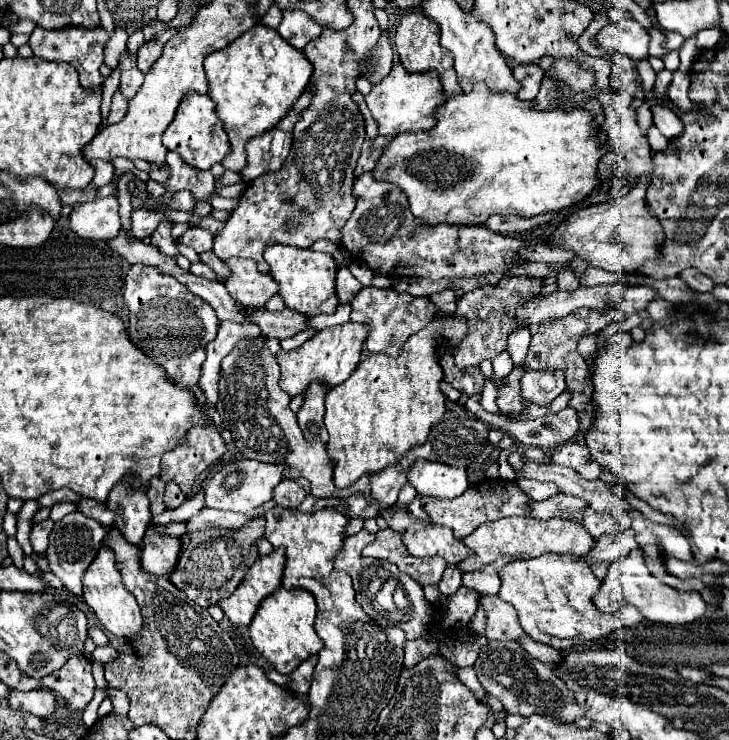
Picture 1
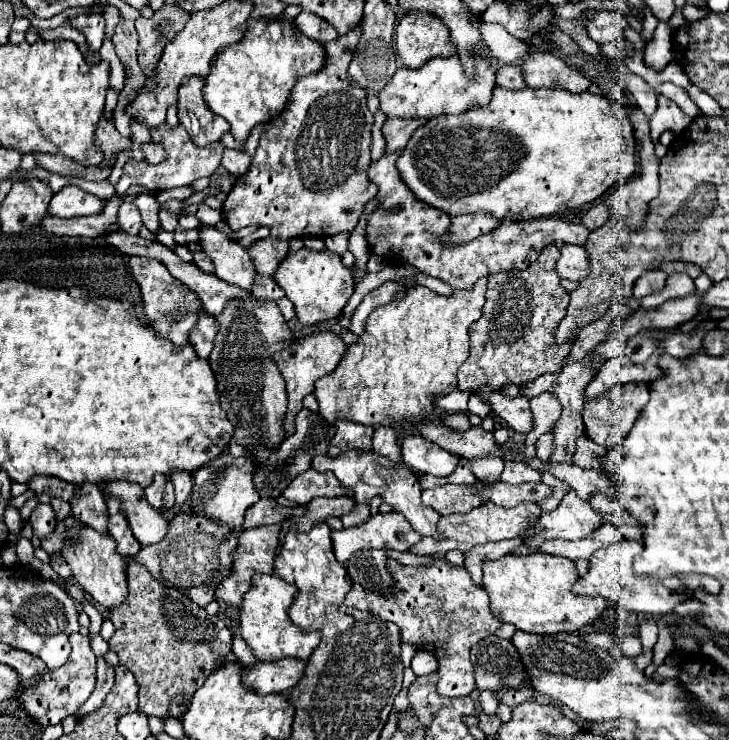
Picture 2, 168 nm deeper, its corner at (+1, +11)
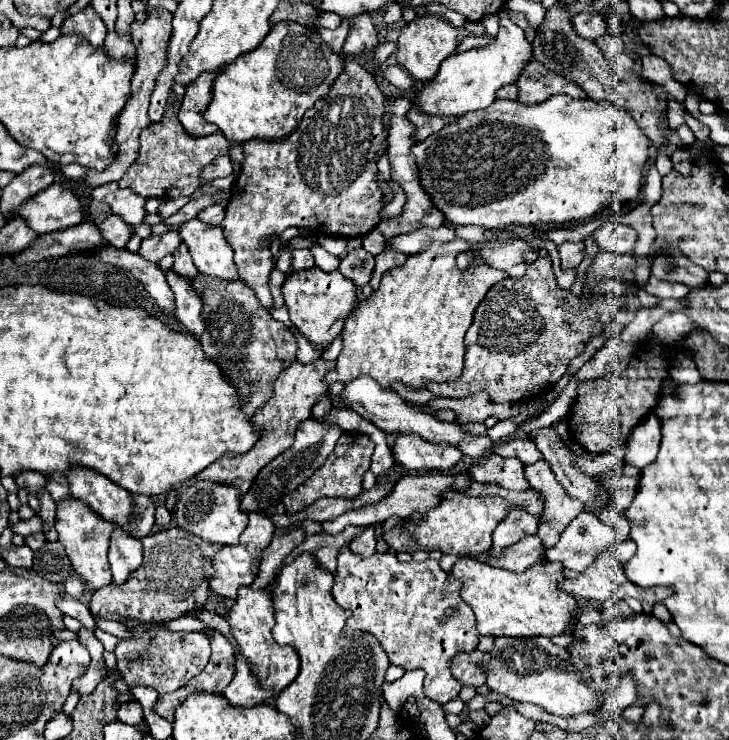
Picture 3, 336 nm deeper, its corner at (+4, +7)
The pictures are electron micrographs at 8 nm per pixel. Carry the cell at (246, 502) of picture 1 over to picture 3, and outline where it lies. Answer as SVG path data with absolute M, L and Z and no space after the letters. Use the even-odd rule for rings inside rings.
M209 480L193 482L183 490L183 494L177 500L177 506L173 510L175 524L181 530L199 536L205 542L215 542L221 546L235 546L239 544L241 532L247 528L247 514L241 512L239 502L241 498L239 498L237 488L215 484Z

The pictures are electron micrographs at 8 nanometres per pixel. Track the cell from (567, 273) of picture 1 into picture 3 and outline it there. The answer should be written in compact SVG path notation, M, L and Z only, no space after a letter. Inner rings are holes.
M563 242L557 246L559 258L561 258L561 268L577 268L579 262L585 256L585 244L583 242Z

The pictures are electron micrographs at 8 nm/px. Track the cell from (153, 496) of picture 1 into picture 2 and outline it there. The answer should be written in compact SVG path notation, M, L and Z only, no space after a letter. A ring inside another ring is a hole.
M154 476L154 482L146 488L146 498L148 502L160 510L162 508L162 494L164 494L164 484L166 484L166 476Z

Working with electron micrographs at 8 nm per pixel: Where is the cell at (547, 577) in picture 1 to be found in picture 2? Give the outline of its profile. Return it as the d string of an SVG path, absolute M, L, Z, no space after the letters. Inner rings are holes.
M508 554L494 562L484 562L482 586L490 596L490 608L500 614L504 622L530 634L560 634L576 632L602 616L606 610L604 598L588 598L572 594L572 584L578 580L576 564L552 554Z

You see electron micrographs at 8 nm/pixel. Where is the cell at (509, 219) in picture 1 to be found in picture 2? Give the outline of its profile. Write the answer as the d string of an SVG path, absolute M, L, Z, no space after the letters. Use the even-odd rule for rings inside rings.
M478 212L478 214L464 214L464 216L456 216L452 218L452 226L450 226L450 238L446 238L450 244L464 244L472 238L478 238L482 234L492 232L494 228L498 228L502 224L502 220L496 220L492 214L488 212Z

